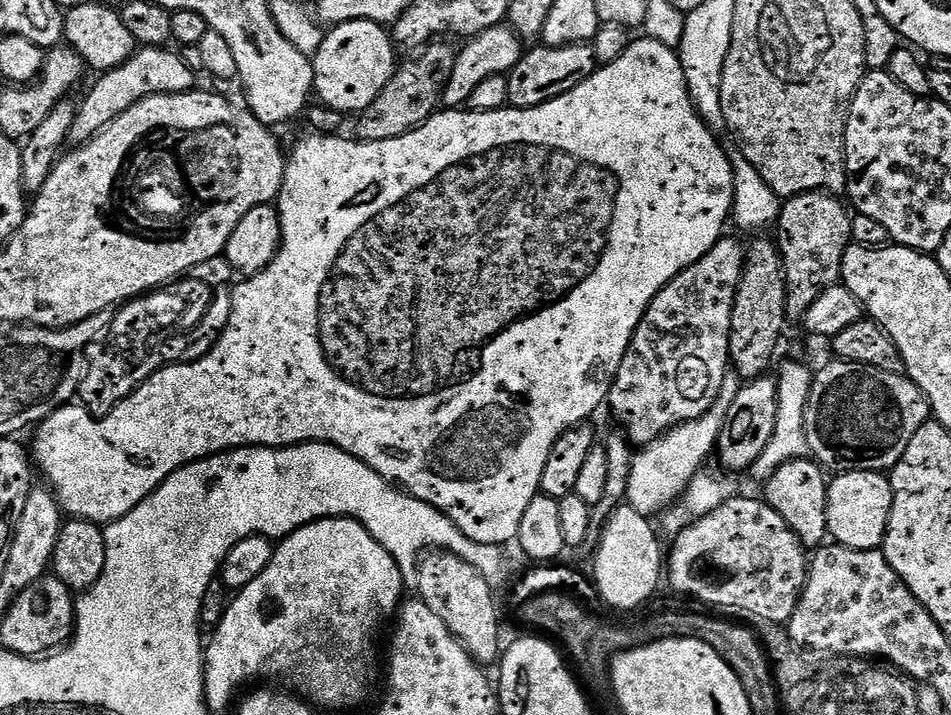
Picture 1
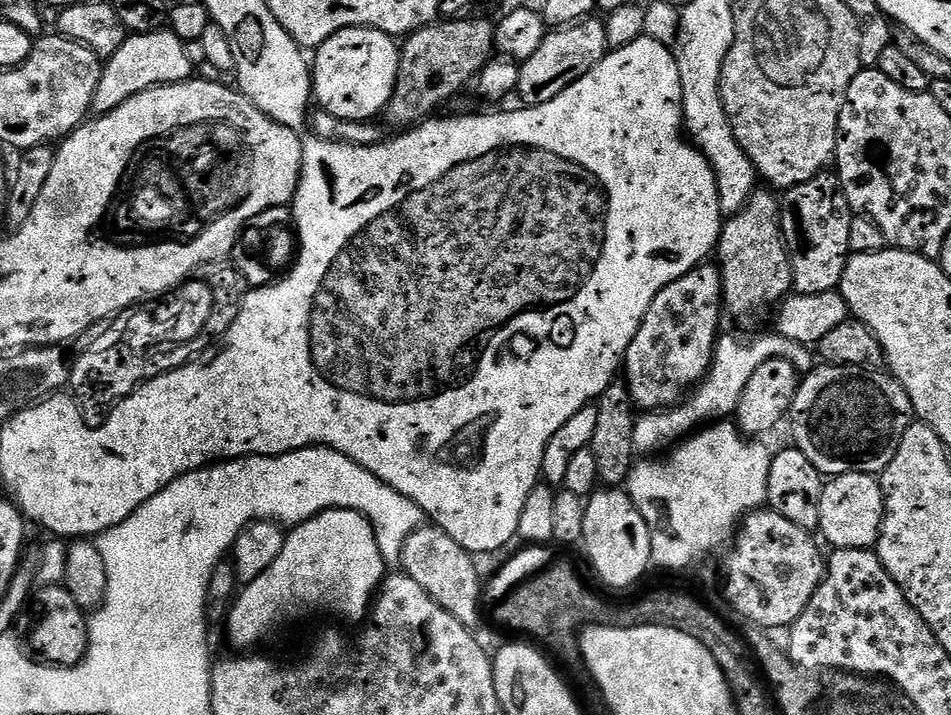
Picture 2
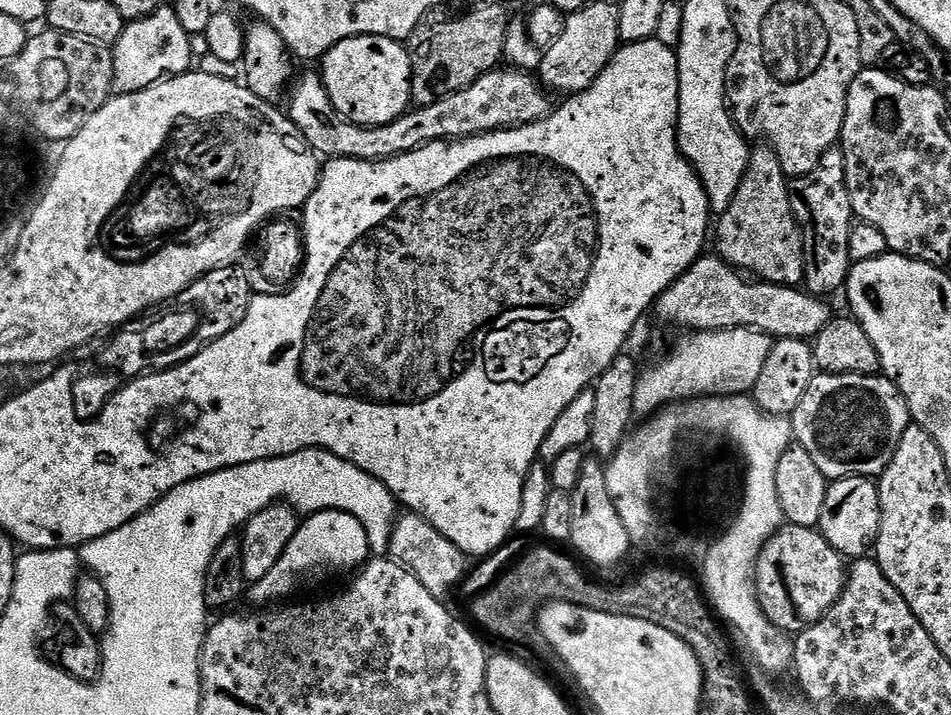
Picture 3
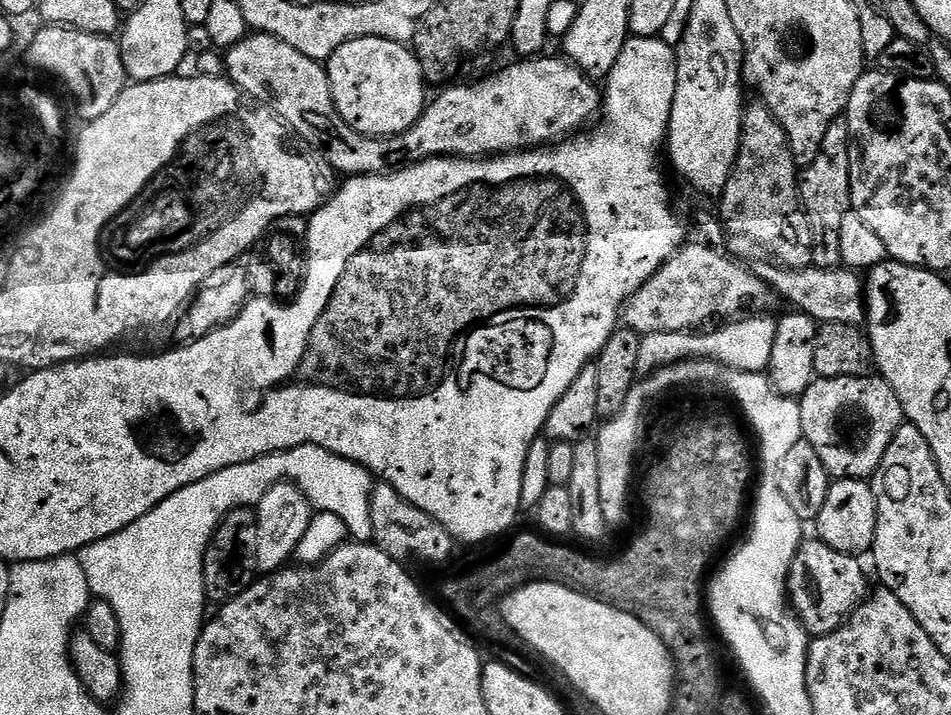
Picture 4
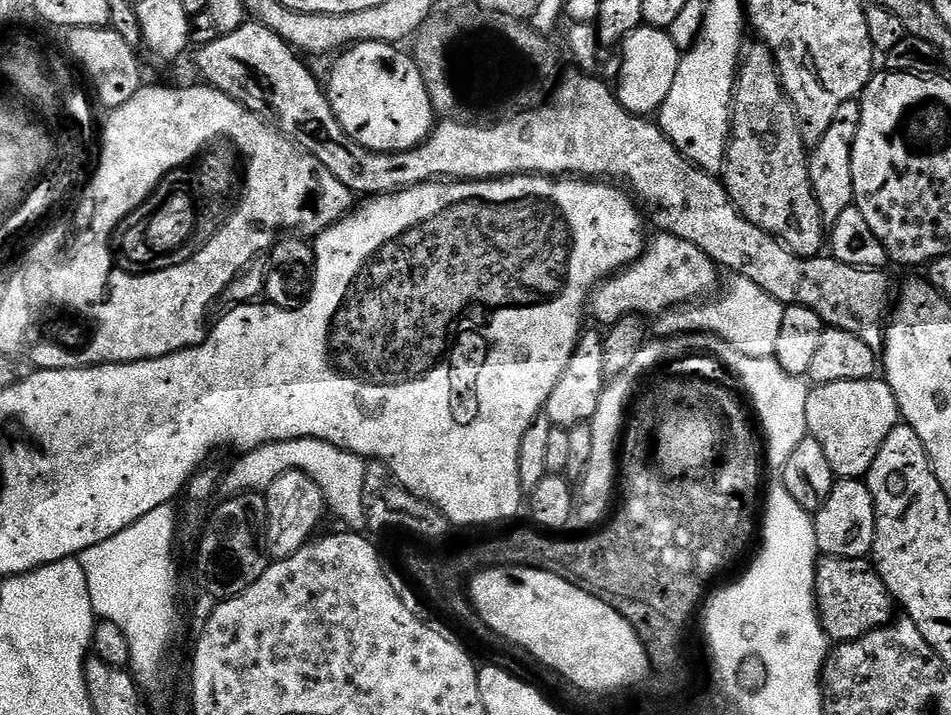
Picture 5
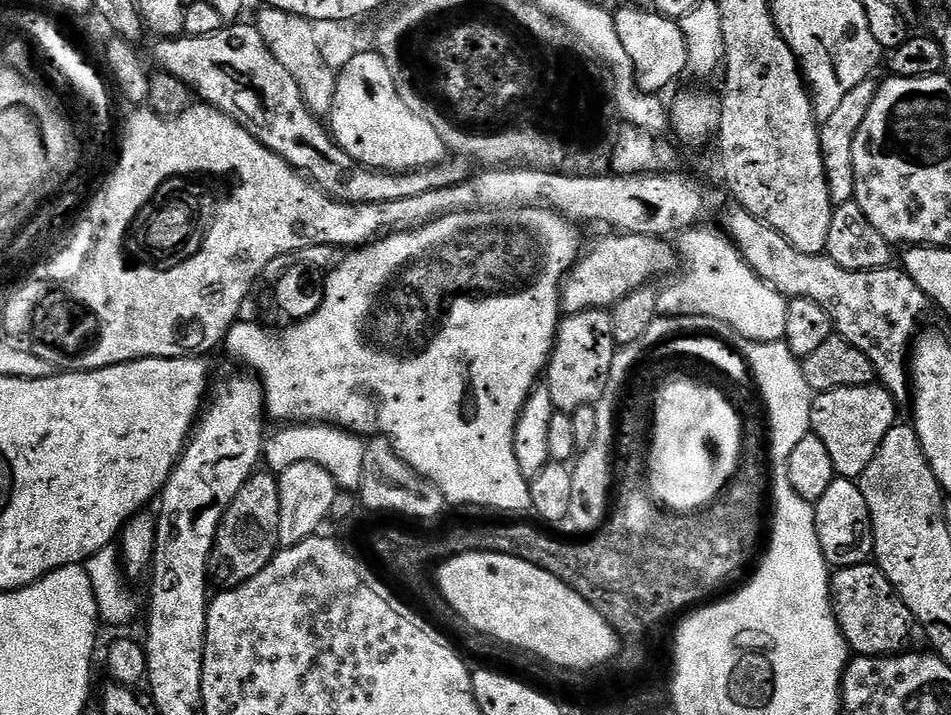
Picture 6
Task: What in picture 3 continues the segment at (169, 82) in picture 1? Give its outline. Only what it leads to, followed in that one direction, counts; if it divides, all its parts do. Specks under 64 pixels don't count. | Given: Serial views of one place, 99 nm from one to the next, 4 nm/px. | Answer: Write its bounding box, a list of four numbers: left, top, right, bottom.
[111,6,194,96]

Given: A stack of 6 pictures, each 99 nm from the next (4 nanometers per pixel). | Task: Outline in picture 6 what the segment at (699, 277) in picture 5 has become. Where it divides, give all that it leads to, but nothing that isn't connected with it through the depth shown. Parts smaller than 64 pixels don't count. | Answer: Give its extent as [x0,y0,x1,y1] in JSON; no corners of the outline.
[560,235,678,316]

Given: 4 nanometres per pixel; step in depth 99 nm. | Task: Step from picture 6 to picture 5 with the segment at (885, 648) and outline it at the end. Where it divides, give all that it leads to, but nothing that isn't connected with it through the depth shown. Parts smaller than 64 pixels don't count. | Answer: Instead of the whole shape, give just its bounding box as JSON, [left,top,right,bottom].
[816,556,894,644]

